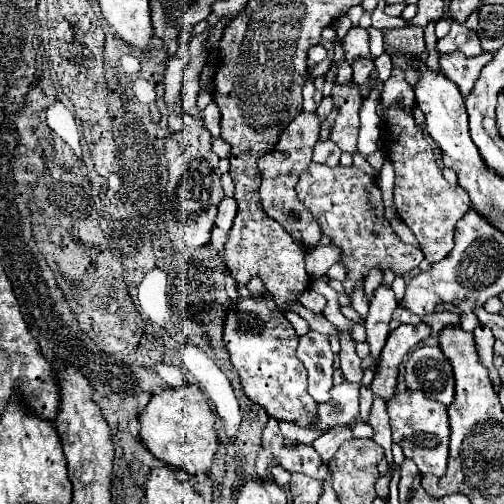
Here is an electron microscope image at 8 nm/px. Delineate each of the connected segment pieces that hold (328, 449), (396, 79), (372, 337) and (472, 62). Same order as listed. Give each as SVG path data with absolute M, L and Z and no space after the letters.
M335 426L329 432L325 432L323 436L319 436L311 446L317 450L317 454L323 458L323 464L329 466L333 454L337 452L337 448L351 440L351 428L349 426Z
M393 68L389 80L383 84L381 102L383 102L385 108L393 106L395 102L399 102L405 110L413 110L413 108L415 108L413 88L411 88L409 82L405 80L405 72L403 72L401 68Z
M379 286L375 292L375 298L371 300L369 306L369 316L365 320L365 332L367 332L367 342L371 348L371 356L373 356L373 370L379 362L379 354L385 346L385 340L389 336L389 322L391 322L391 314L397 308L397 300L391 288Z
M451 52L451 54L439 54L439 66L441 72L459 86L461 94L467 98L471 92L475 80L479 77L483 67L492 58L492 53L483 52L479 56L467 58L463 52Z

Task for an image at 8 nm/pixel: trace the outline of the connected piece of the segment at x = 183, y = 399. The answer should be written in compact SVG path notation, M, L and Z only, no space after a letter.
M191 382L181 388L165 388L163 392L151 396L145 412L139 416L139 436L151 454L173 468L181 468L187 474L207 474L215 456L217 434L215 434L217 414L213 412L207 396Z

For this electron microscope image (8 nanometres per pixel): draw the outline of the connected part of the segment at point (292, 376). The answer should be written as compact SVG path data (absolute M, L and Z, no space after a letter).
M265 294L263 298L241 296L233 308L229 308L225 318L223 340L231 362L241 376L241 386L245 396L263 406L269 416L277 420L295 422L305 428L315 412L315 400L307 392L307 370L303 362L295 356L297 334L289 320L277 310L273 298Z

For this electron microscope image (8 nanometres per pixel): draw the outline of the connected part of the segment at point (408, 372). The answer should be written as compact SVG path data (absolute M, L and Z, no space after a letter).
M421 346L409 356L405 364L405 384L445 406L453 402L455 376L439 346Z

